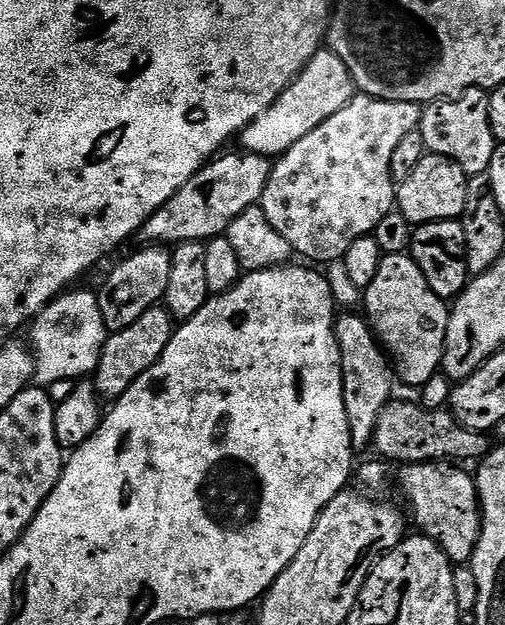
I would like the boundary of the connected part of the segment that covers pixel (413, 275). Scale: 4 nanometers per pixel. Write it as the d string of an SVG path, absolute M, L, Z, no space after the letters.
M408 254L384 256L378 266L378 274L374 274L374 282L370 282L362 296L363 315L376 333L377 341L394 369L395 379L399 383L401 380L402 383L409 384L413 390L423 388L426 382L430 382L430 378L434 378L441 371L449 311L449 305L438 294L434 294L434 290L430 290L430 282L426 282L422 270L418 270Z

